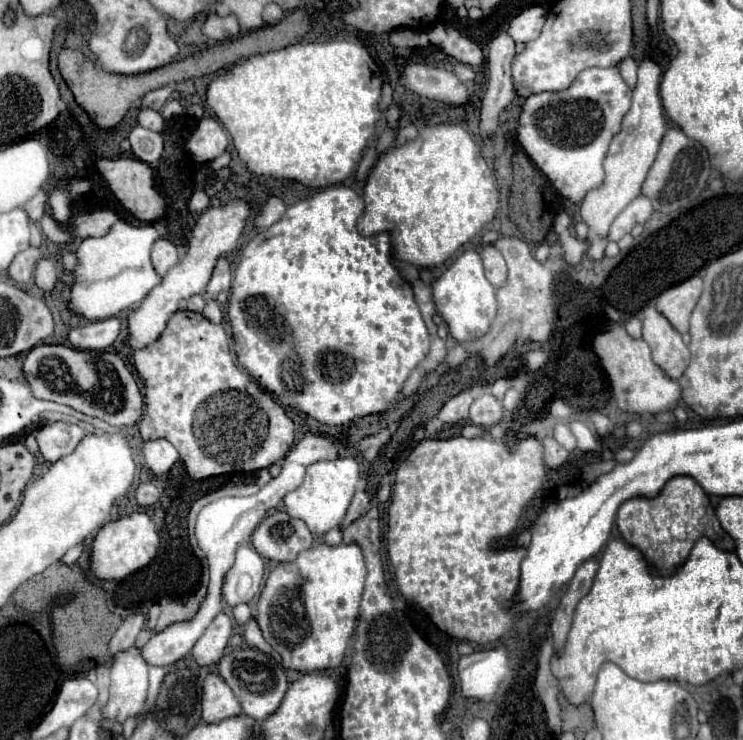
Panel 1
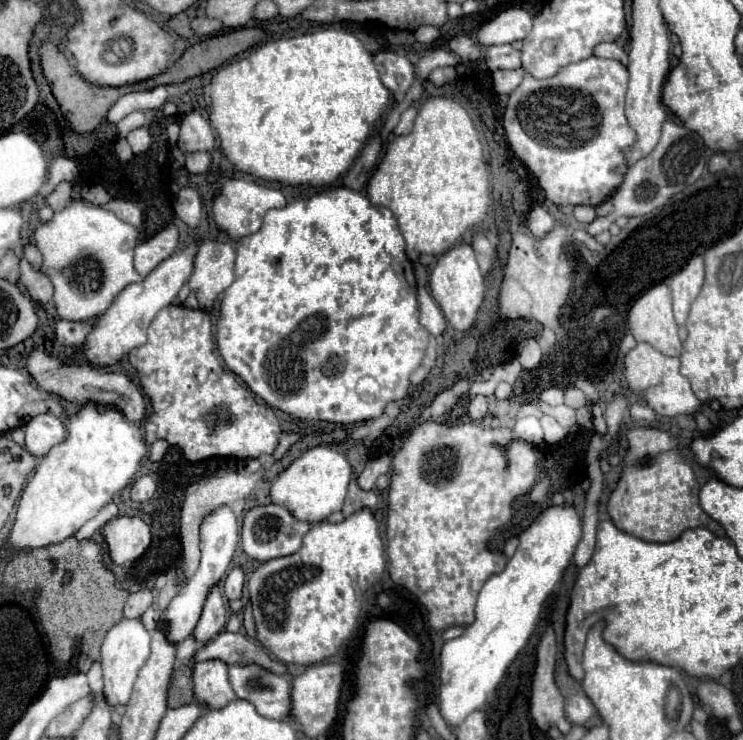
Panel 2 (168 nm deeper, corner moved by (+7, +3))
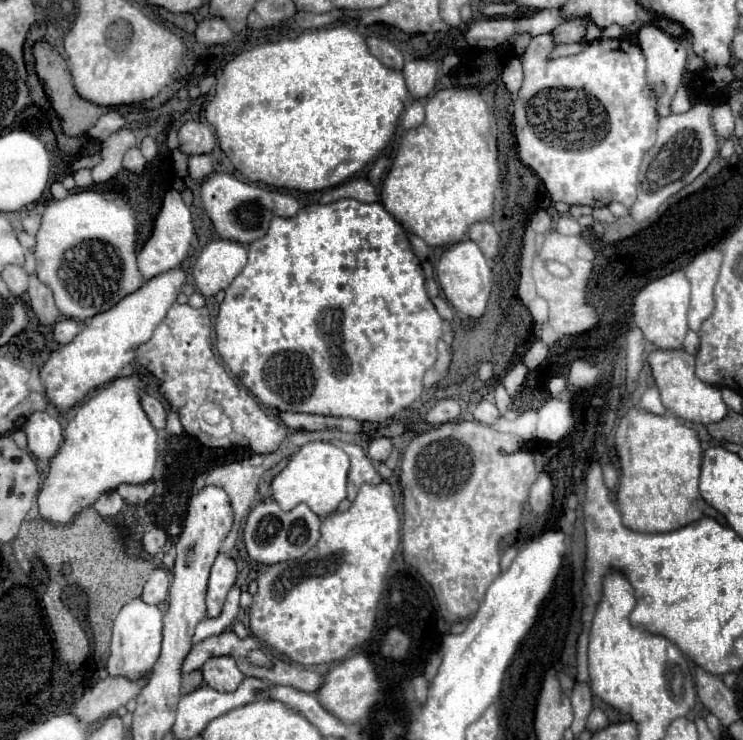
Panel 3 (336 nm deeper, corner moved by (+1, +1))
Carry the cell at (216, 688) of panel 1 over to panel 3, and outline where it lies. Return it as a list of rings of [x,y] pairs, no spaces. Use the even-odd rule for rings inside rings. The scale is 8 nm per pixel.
[[[211,657],[201,671],[205,685],[223,693],[235,691],[235,687],[239,687],[239,683],[245,679],[245,675],[237,669],[233,657]]]

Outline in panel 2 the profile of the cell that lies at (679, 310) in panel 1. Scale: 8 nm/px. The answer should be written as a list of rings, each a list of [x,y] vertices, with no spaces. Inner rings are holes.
[[[699,255],[691,257],[679,273],[667,279],[673,291],[673,311],[675,311],[677,325],[685,325],[689,307],[703,287],[703,279],[705,279],[705,263],[703,263],[703,257]]]

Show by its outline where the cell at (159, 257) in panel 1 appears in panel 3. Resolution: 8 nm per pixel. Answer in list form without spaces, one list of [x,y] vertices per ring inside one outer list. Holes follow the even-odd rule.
[[[169,191],[163,199],[163,207],[155,219],[155,227],[153,227],[153,235],[149,237],[149,241],[145,243],[145,247],[141,249],[141,253],[137,255],[137,263],[139,263],[139,271],[145,279],[151,279],[159,273],[165,273],[169,269],[175,269],[183,263],[189,247],[191,247],[191,239],[195,237],[195,229],[193,229],[193,215],[191,209],[185,205],[183,197],[179,191]]]

